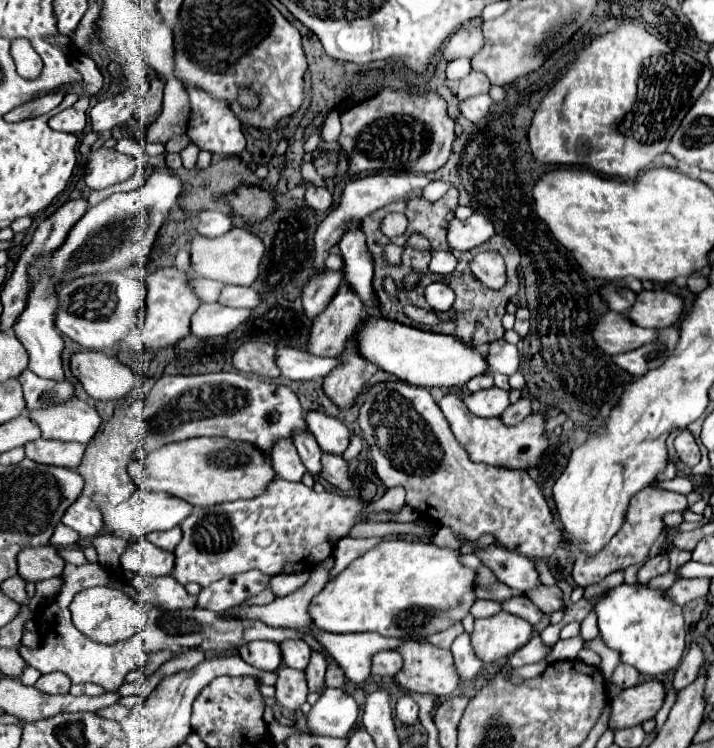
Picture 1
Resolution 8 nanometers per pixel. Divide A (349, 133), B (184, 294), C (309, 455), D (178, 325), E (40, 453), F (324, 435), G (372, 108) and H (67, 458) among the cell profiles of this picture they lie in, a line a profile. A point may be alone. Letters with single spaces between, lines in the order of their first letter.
A G
B D
C
E H
F

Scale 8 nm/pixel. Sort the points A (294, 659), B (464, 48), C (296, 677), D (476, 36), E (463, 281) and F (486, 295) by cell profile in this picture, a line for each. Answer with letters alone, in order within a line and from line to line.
A
B D
C
E F

